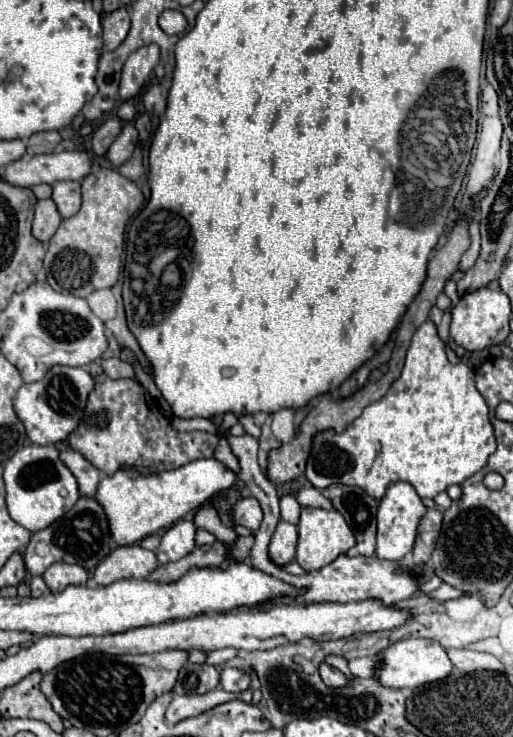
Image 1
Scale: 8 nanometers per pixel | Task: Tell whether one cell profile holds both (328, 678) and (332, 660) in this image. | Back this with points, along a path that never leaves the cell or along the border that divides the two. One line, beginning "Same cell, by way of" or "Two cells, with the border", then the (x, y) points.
Two cells, with the border (325, 663), (332, 666), (332, 668), (337, 668), (338, 670), (340, 670), (340, 672), (343, 672), (348, 681)

